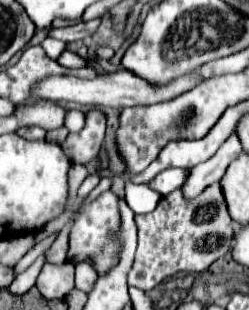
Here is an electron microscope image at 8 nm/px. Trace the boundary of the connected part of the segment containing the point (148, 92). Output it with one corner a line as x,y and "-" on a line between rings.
200,68
172,78
166,84
152,84
146,82
144,78
132,74
130,70
116,70
110,74
100,74
94,80
82,80
82,78
74,78
74,76
54,76
54,78
44,78
42,82
38,82
38,86
34,88
34,96
42,98
42,100
64,100
64,102
80,102
80,104
90,104
90,106
110,106
110,108
128,108
128,106
148,106
148,104
158,104
164,100
170,100
178,94
184,94
188,90
192,90
194,86
202,84
204,78
200,74

